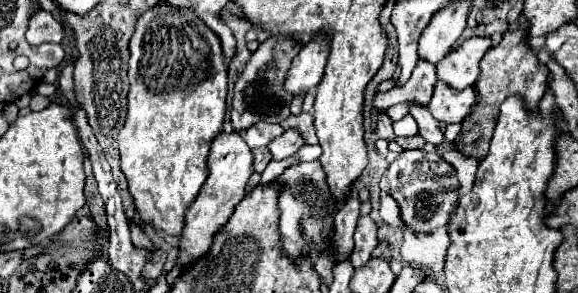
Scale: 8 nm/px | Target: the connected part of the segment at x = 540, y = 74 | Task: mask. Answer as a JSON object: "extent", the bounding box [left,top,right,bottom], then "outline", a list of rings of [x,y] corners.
{"extent":[455,16,549,160],"outline":[[[519,16],[519,26],[515,30],[505,30],[503,40],[489,48],[487,54],[481,60],[481,74],[475,82],[475,92],[477,92],[477,102],[471,110],[471,114],[467,114],[467,118],[463,120],[463,130],[455,142],[457,150],[463,152],[465,156],[473,156],[477,160],[483,160],[487,150],[489,150],[489,140],[493,136],[493,128],[499,116],[499,104],[513,94],[523,96],[527,108],[531,112],[537,110],[539,100],[543,98],[545,90],[547,90],[547,80],[549,80],[549,68],[545,64],[539,62],[537,52],[531,50],[527,46],[527,30],[529,30],[529,22],[525,16]]]}

